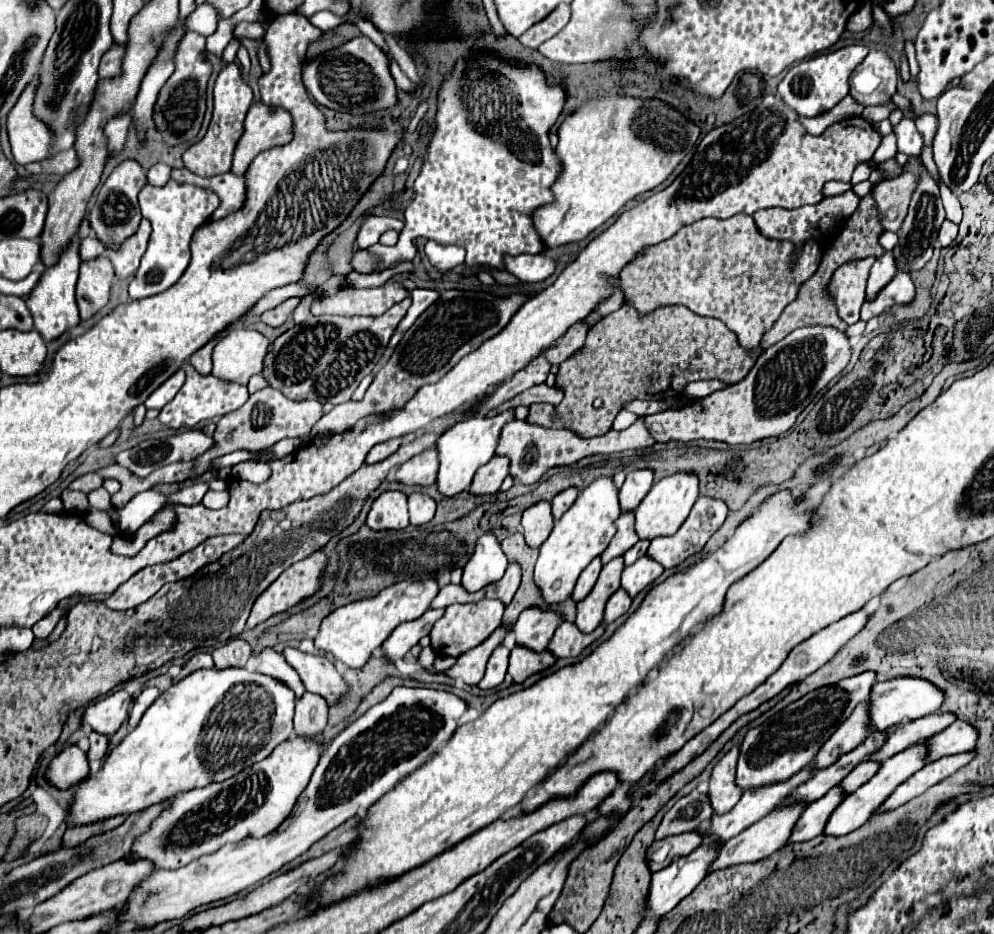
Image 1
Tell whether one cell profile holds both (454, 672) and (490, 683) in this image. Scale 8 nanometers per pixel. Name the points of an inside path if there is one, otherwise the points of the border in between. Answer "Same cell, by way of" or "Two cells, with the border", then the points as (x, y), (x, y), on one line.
Two cells, with the border (478, 685), (481, 682), (481, 679), (483, 679), (484, 677), (489, 657), (493, 654), (493, 651), (497, 647), (499, 647), (499, 645), (502, 644)

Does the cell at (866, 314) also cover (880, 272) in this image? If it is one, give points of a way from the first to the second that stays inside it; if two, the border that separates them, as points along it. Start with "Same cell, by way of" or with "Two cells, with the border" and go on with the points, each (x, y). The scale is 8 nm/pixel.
Two cells, with the border (866, 300), (870, 301), (871, 303), (874, 300), (876, 300), (877, 295), (879, 295), (879, 293), (893, 280), (893, 277), (898, 272)

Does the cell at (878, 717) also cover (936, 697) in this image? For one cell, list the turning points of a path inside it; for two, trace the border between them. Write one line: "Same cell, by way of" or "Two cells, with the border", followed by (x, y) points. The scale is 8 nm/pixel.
Same cell, by way of (907, 699)

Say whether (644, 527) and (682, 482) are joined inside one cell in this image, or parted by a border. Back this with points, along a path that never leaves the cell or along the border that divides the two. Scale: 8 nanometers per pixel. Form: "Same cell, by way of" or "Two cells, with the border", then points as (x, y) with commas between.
Same cell, by way of (643, 524), (680, 493)

